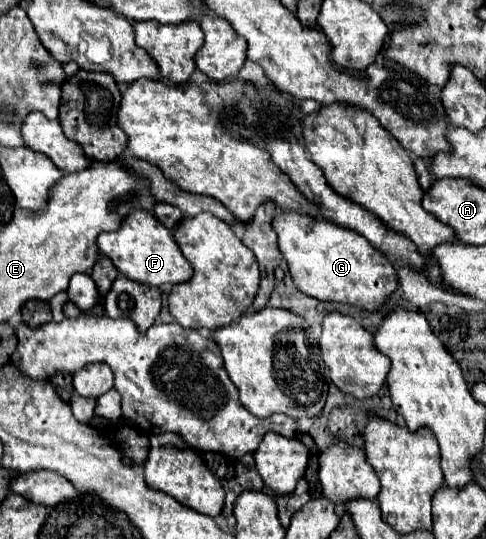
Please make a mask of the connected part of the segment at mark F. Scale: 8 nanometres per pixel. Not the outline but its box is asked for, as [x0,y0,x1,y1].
[97,211,193,287]

